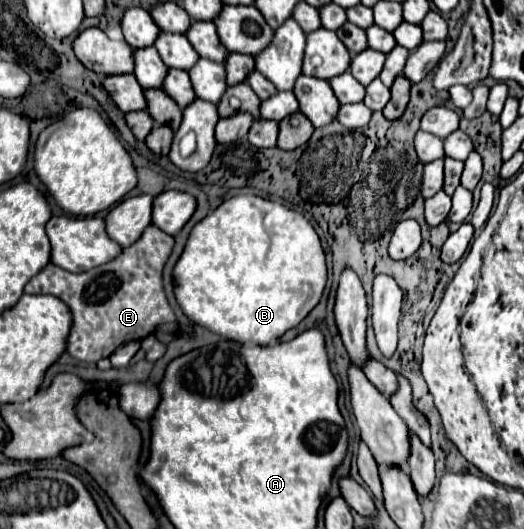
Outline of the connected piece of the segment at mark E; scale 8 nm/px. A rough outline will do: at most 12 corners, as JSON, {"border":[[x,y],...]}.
{"border":[[150,224],[114,262],[48,264],[26,294],[72,308],[70,356],[176,322],[162,284],[174,238]]}

